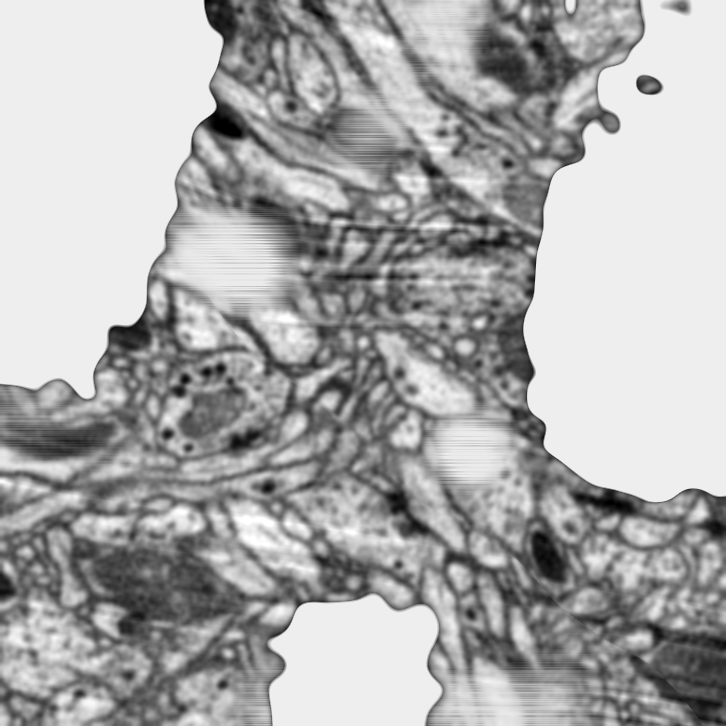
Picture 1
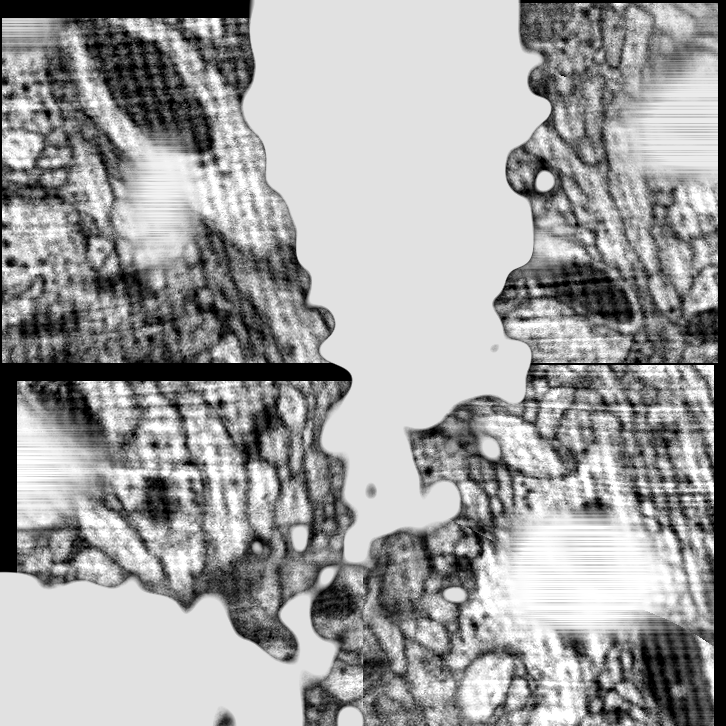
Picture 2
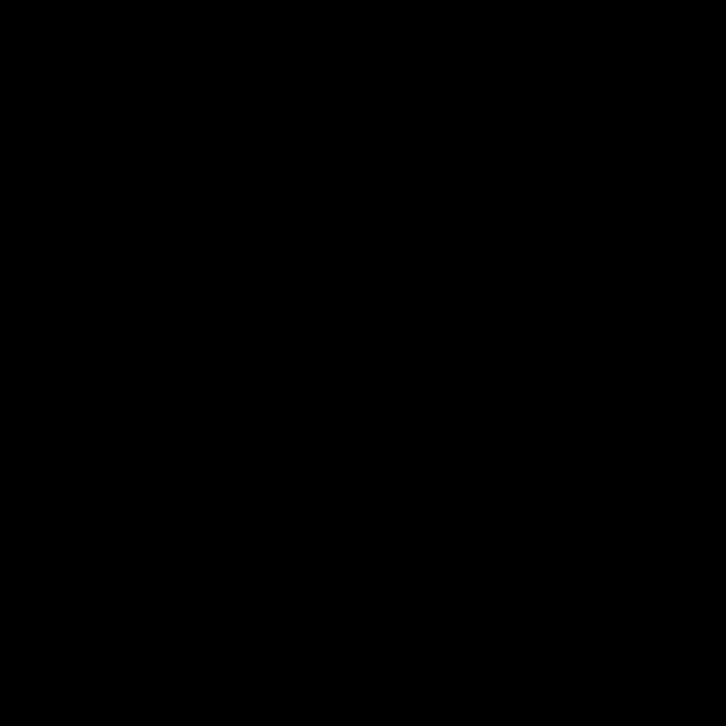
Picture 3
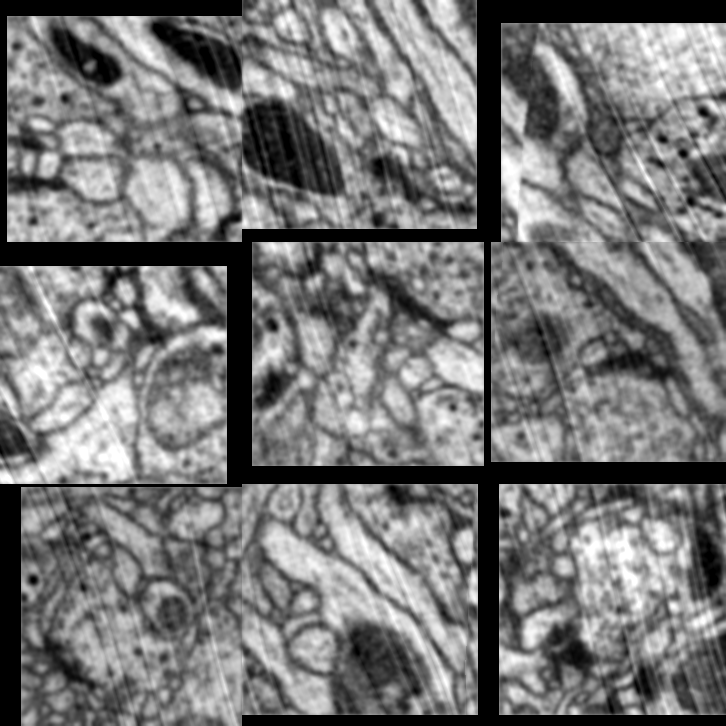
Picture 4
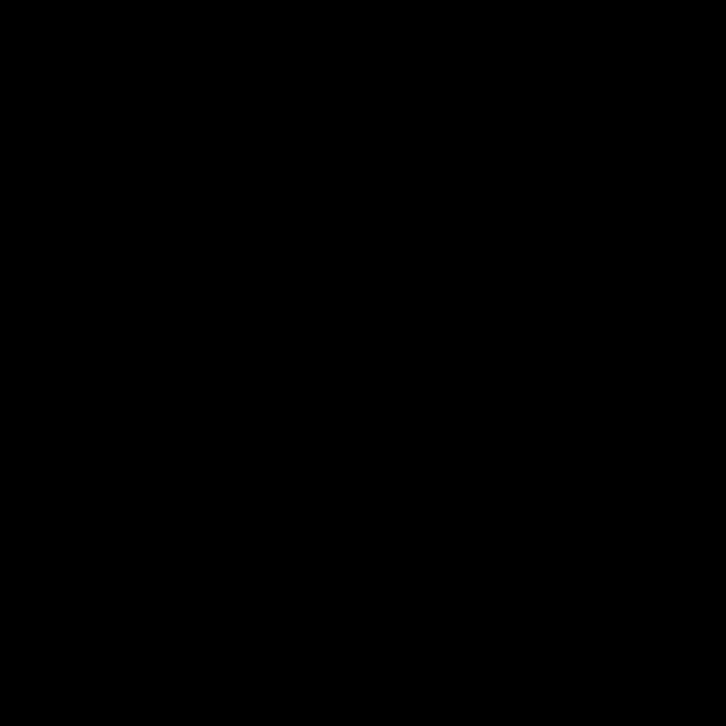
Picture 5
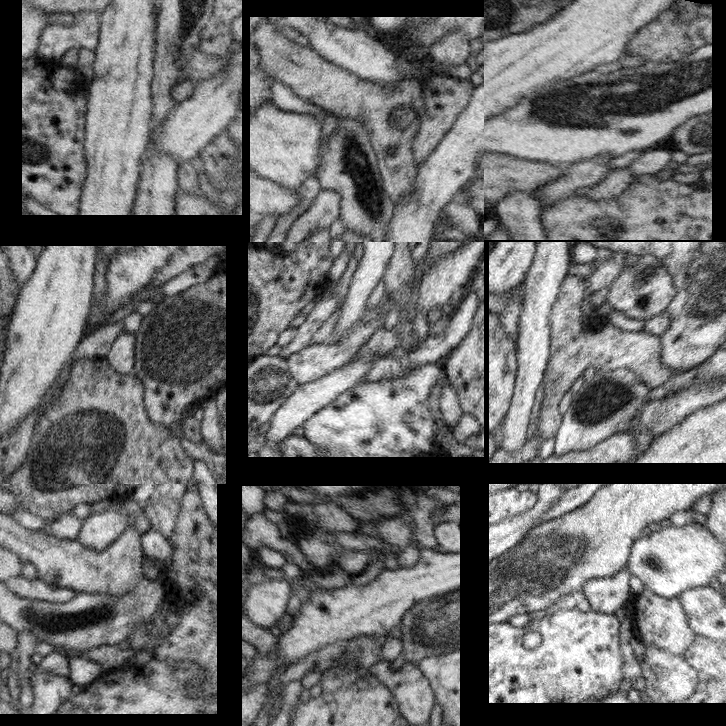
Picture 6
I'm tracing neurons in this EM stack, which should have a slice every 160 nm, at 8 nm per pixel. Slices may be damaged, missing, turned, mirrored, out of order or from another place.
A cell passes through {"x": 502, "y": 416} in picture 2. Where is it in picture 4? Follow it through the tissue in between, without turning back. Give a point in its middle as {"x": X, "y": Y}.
{"x": 454, "y": 362}

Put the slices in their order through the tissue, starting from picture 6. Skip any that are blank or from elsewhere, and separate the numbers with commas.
6, 1, 4, 2

